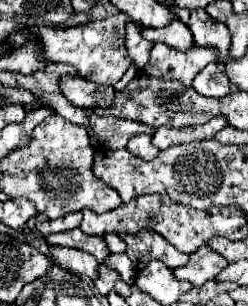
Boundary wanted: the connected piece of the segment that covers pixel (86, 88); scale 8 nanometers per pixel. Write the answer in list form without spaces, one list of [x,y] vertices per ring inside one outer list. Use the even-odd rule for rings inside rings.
[[[62,76],[60,78],[60,92],[66,96],[70,104],[78,108],[109,108],[112,105],[111,102],[114,101],[115,90],[112,92],[112,88],[105,87],[112,86],[92,84],[90,80],[84,80],[82,76]]]

